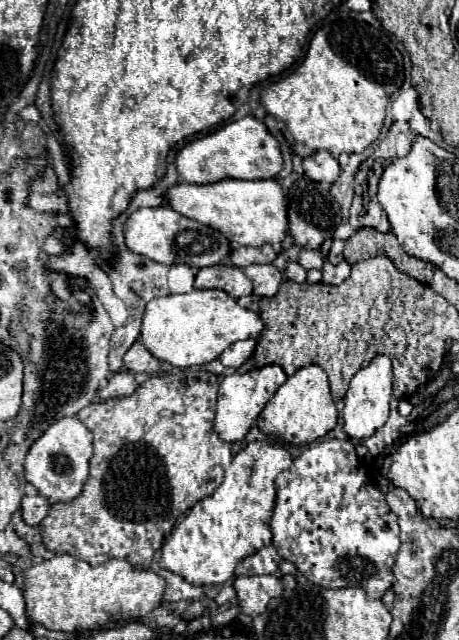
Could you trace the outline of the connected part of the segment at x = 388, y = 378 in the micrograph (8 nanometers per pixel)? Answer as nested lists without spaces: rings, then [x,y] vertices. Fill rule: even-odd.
[[[376,355],[368,367],[362,367],[350,381],[350,389],[344,397],[344,431],[352,439],[372,437],[390,415],[390,399],[392,399],[392,361],[384,355]]]

